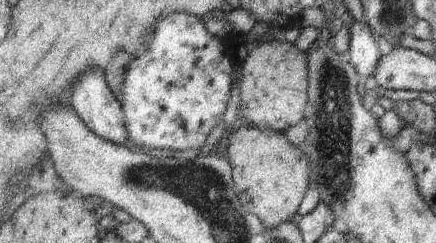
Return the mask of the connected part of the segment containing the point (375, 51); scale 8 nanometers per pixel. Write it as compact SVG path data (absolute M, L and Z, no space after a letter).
M360 21L352 24L348 56L356 65L359 74L364 76L374 75L376 66L380 64L380 60L383 58L378 43L378 38L365 22Z

